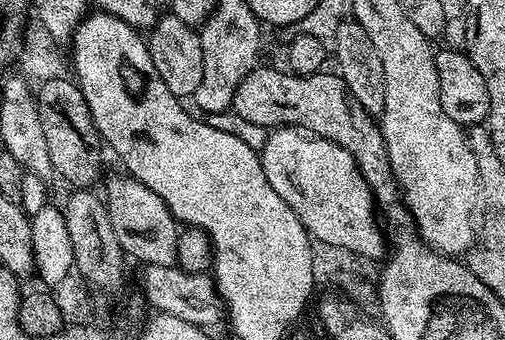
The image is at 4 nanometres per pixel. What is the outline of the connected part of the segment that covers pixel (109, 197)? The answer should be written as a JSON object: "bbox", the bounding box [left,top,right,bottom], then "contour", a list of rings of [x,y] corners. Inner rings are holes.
{"bbox":[103,176,179,266],"contour":[[[106,176],[103,181],[103,200],[109,212],[111,227],[115,227],[115,235],[119,238],[119,247],[132,260],[134,257],[141,261],[142,266],[176,265],[179,222],[171,215],[167,203],[155,195],[155,191],[143,187],[143,183],[134,177],[120,176]]]}

